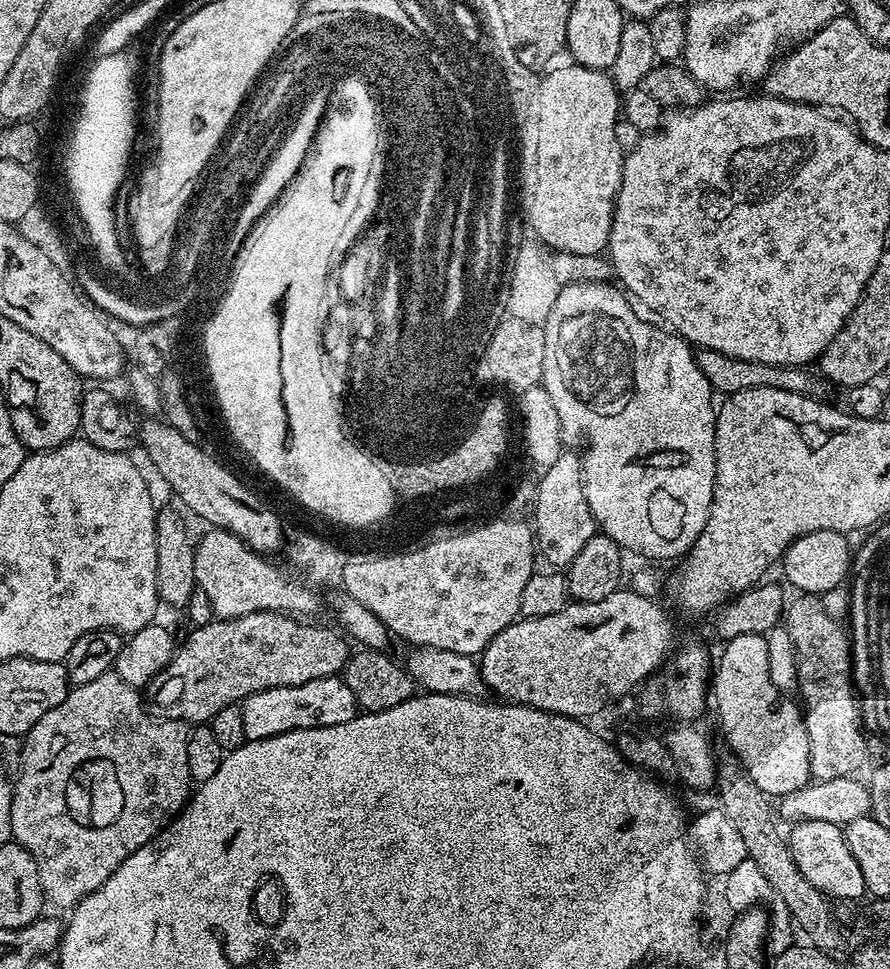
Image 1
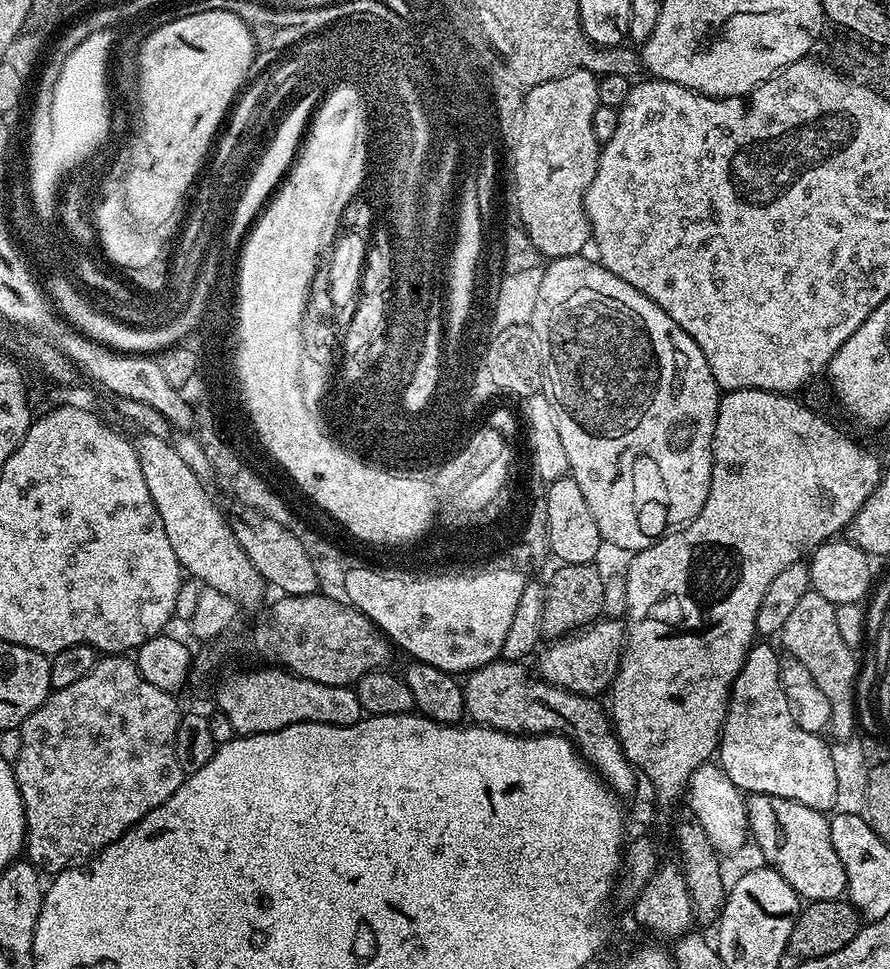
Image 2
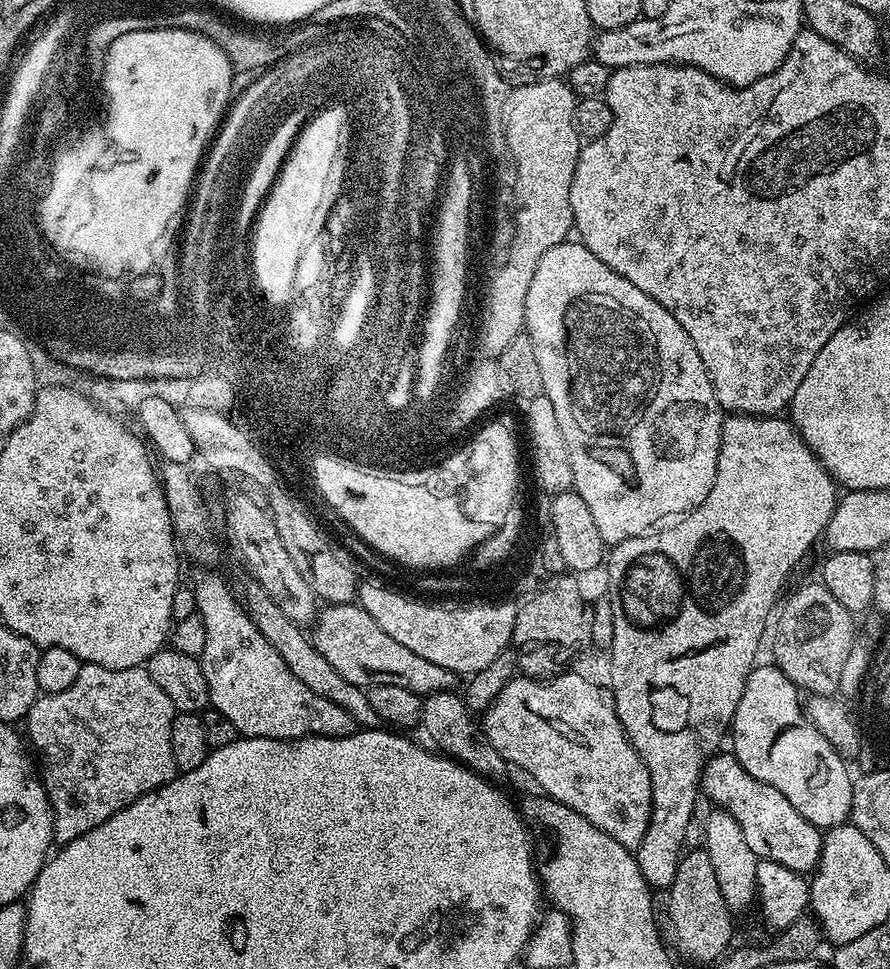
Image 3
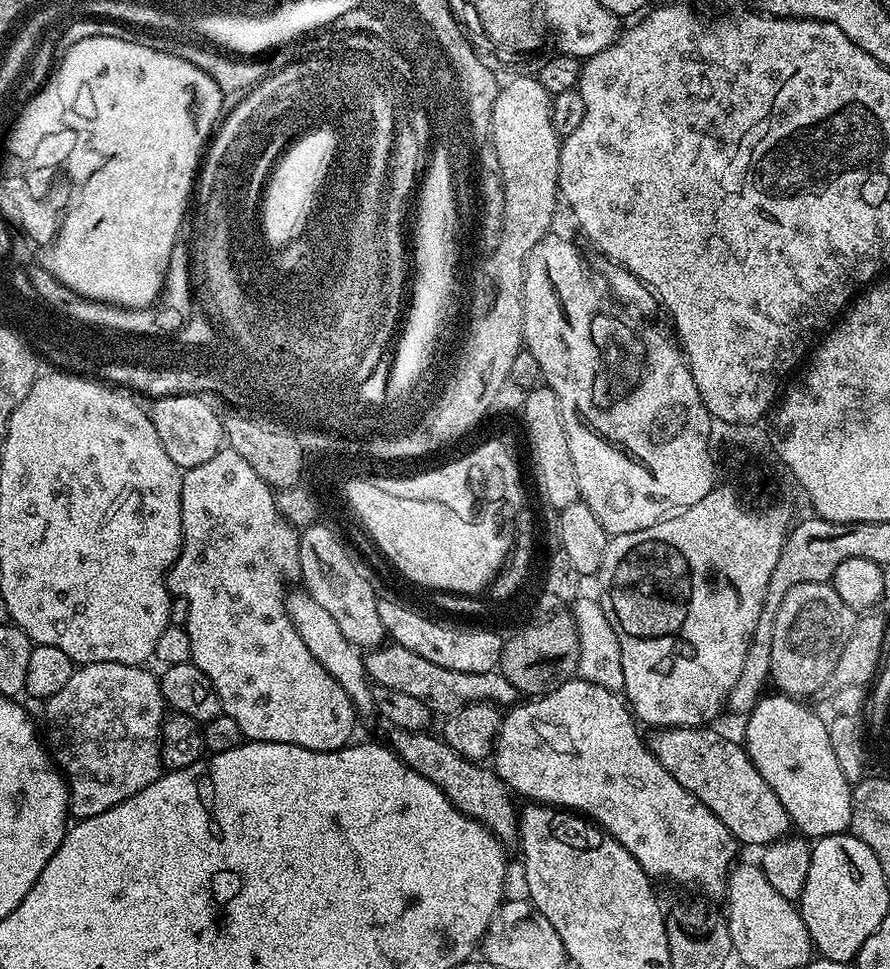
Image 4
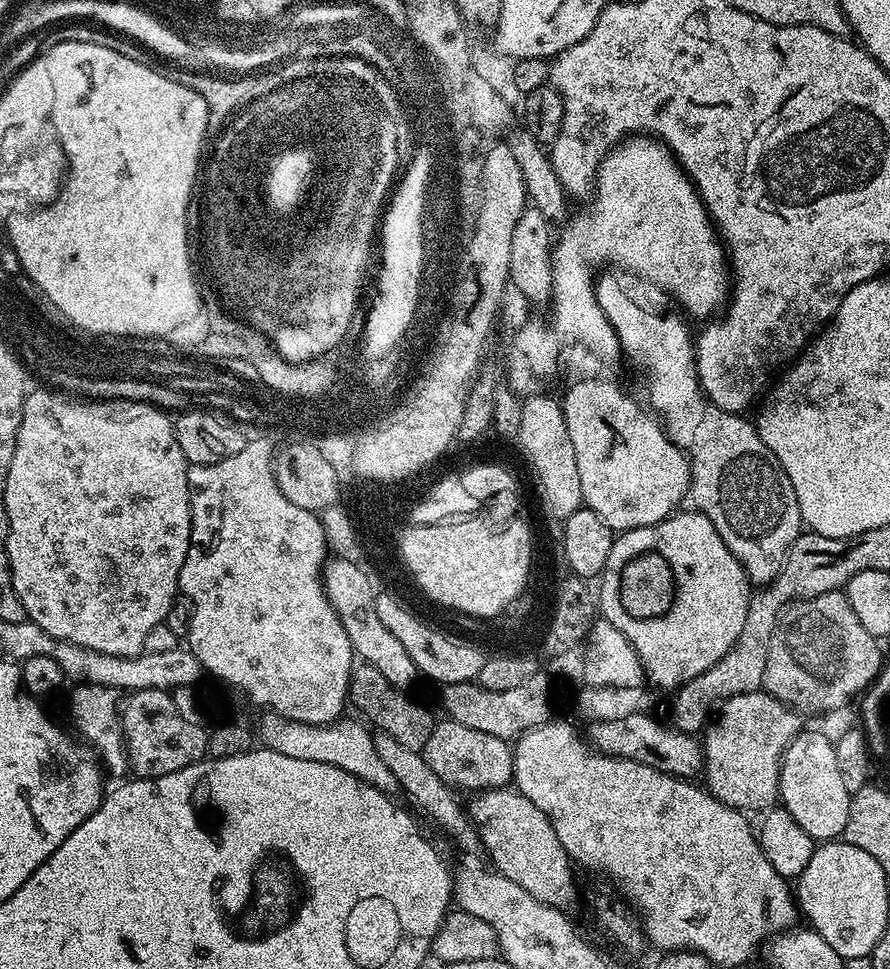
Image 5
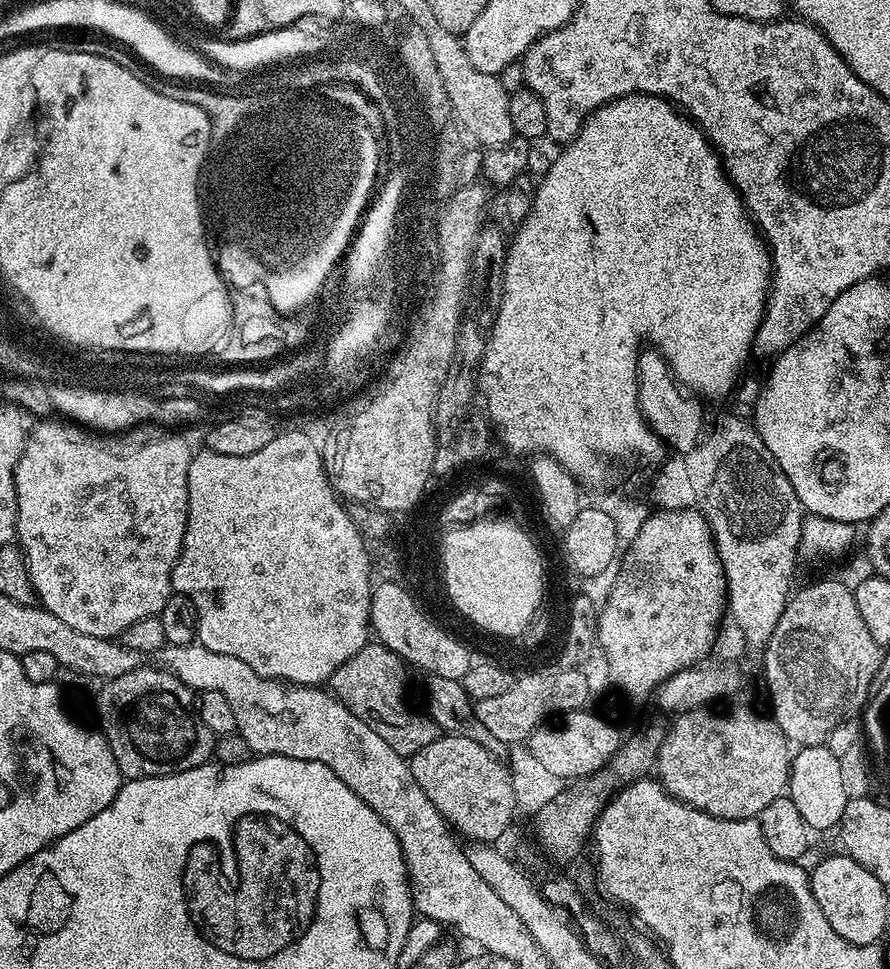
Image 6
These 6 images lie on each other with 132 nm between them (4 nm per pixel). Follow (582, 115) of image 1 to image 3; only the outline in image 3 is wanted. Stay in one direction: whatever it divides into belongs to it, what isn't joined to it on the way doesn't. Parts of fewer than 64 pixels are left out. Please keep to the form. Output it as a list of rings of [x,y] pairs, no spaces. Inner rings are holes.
[[[539,78],[533,84],[517,83],[513,92],[510,94],[510,107],[508,107],[508,120],[506,126],[506,142],[511,145],[511,152],[516,152],[516,160],[520,161],[520,230],[517,237],[510,241],[512,257],[508,261],[508,268],[496,276],[496,284],[492,284],[492,296],[488,296],[487,311],[484,313],[484,342],[488,349],[495,349],[498,353],[506,350],[514,338],[525,331],[524,315],[526,314],[526,290],[530,290],[530,281],[534,279],[534,270],[538,270],[538,262],[542,259],[542,254],[550,250],[550,246],[558,246],[569,239],[568,231],[573,231],[572,211],[570,210],[570,182],[574,182],[574,166],[578,166],[578,154],[582,147],[582,135],[576,128],[575,108],[578,97],[564,78]]]

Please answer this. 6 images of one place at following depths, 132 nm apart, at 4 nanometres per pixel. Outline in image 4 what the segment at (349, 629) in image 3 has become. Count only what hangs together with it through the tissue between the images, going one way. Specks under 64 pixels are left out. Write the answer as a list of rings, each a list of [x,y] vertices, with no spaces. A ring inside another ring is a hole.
[[[385,643],[379,648],[371,649],[363,659],[364,668],[373,685],[410,694],[410,698],[418,698],[418,702],[422,702],[425,708],[429,708],[434,714],[440,715],[441,712],[441,717],[444,718],[462,710],[467,704],[477,704],[485,700],[488,704],[511,706],[522,696],[498,670],[486,674],[462,674],[462,670],[446,670],[446,666],[438,666],[434,662],[426,662],[426,658],[418,658],[414,650],[406,650],[406,646],[401,644]]]

